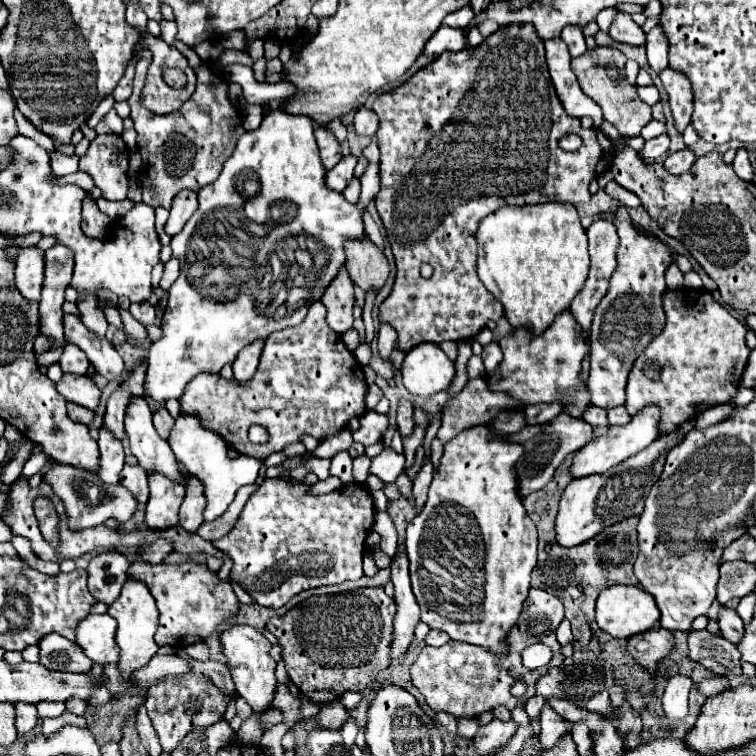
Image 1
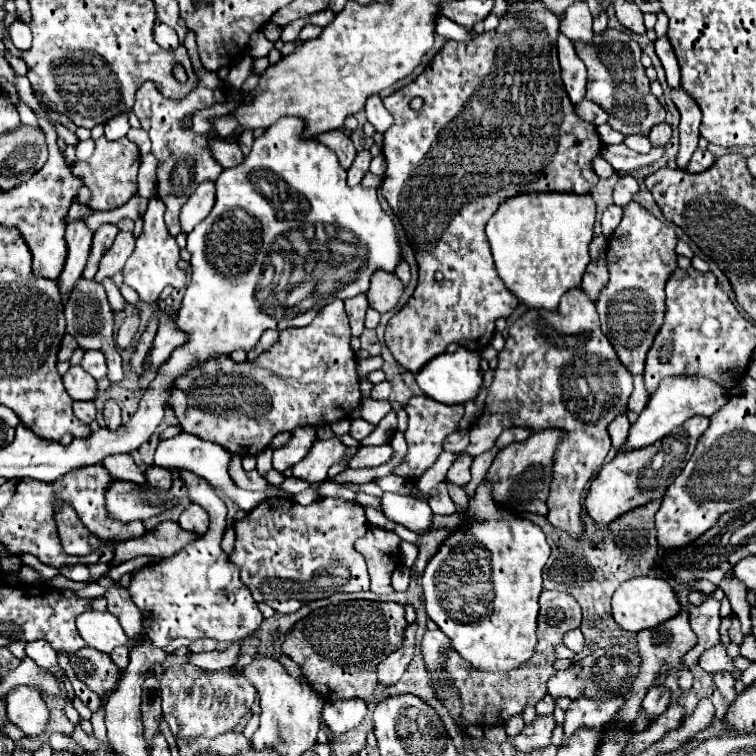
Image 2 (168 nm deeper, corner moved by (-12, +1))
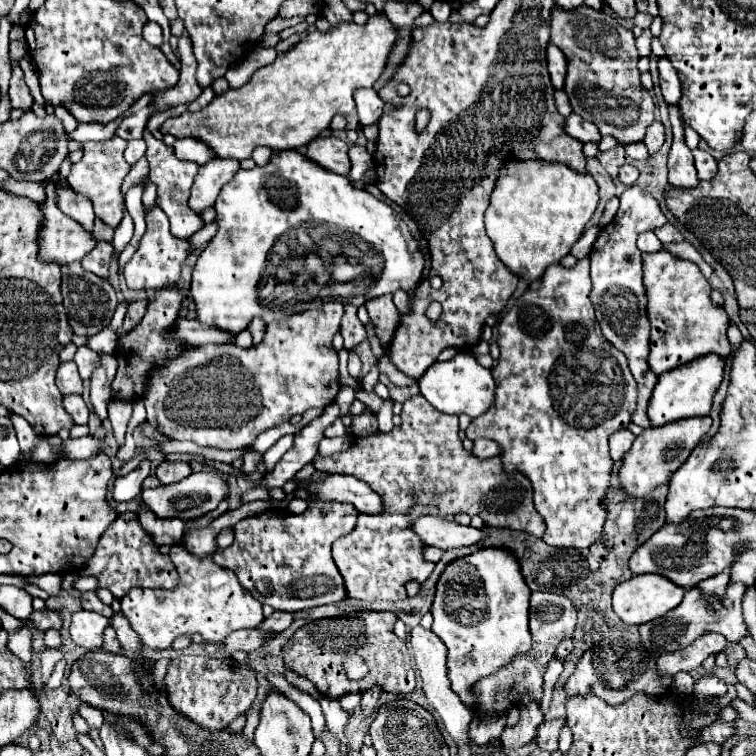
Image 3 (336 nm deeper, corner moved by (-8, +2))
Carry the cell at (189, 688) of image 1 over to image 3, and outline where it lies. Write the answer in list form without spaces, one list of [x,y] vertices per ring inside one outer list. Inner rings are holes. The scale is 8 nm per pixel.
[[[176,656],[168,664],[168,672],[164,676],[164,688],[168,694],[170,706],[196,722],[202,728],[222,730],[228,724],[250,710],[256,698],[256,674],[246,668],[238,668],[234,662],[234,670],[230,668],[232,660],[212,658],[212,656]]]

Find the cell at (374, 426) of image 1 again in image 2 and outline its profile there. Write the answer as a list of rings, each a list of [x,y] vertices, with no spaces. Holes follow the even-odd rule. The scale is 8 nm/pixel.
[[[354,419],[352,423],[350,423],[350,435],[356,439],[356,441],[362,441],[364,437],[368,437],[370,433],[374,431],[374,427],[370,425],[370,423],[366,423],[364,419]]]

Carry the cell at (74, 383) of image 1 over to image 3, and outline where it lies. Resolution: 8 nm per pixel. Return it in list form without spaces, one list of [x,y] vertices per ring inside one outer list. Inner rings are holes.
[[[74,362],[60,364],[58,374],[56,374],[56,386],[64,396],[66,394],[82,394],[82,380],[80,380],[80,374],[76,372]]]

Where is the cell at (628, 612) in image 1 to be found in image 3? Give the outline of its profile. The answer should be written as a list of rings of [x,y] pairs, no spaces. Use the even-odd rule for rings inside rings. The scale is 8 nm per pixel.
[[[640,574],[640,576],[632,576],[630,580],[620,582],[614,588],[612,608],[624,624],[638,626],[638,624],[646,624],[654,618],[660,618],[666,612],[670,612],[672,608],[676,608],[676,604],[680,604],[682,596],[684,596],[684,588],[672,584],[668,578],[664,578],[660,574]]]

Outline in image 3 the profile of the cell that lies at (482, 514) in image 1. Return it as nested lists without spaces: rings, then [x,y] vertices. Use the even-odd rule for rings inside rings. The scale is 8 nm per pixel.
[[[478,548],[470,556],[458,558],[450,562],[440,580],[436,584],[436,596],[432,602],[432,632],[448,648],[448,678],[452,682],[452,690],[460,696],[460,700],[472,708],[474,696],[470,694],[470,686],[480,678],[494,674],[502,666],[510,664],[518,654],[524,654],[532,648],[532,636],[528,628],[528,608],[530,608],[530,588],[524,584],[524,576],[520,572],[520,562],[508,548]]]

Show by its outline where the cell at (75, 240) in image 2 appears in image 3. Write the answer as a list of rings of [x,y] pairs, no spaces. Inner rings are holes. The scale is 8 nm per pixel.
[[[56,182],[56,186],[58,186],[58,208],[66,216],[76,220],[80,226],[84,226],[86,232],[92,232],[92,226],[94,226],[92,202],[88,202],[84,196],[76,194],[74,190],[64,188],[60,182]]]

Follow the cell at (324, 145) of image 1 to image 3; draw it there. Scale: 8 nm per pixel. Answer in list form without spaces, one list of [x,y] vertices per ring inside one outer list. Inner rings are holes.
[[[328,134],[328,136],[318,136],[306,146],[306,156],[326,170],[334,174],[346,176],[350,170],[350,160],[348,160],[348,144],[342,142],[338,136]]]

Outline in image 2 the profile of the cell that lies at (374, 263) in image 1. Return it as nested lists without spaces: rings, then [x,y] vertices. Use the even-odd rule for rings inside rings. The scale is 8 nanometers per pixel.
[[[376,273],[366,297],[372,309],[376,309],[378,313],[388,313],[398,303],[402,291],[402,281],[394,273]]]

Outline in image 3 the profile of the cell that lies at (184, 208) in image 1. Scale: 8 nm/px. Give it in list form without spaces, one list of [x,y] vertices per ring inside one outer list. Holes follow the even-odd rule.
[[[214,158],[204,164],[194,178],[188,206],[196,210],[196,214],[212,208],[220,194],[220,188],[232,180],[236,170],[240,170],[240,162],[232,158]]]

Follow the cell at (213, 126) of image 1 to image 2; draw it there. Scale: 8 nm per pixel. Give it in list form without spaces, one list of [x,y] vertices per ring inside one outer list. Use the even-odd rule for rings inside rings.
[[[192,31],[186,33],[186,39],[182,41],[192,67],[196,71],[196,75],[200,77],[200,83],[196,85],[196,89],[192,89],[192,93],[188,97],[180,99],[168,99],[164,95],[160,95],[160,91],[156,89],[154,83],[144,83],[138,93],[136,93],[136,103],[132,107],[134,115],[140,119],[142,129],[148,133],[150,141],[152,141],[152,155],[158,159],[158,197],[162,197],[164,205],[166,205],[166,225],[172,237],[176,237],[182,229],[180,229],[180,209],[182,205],[188,201],[188,197],[194,193],[194,189],[208,179],[218,179],[218,175],[222,173],[222,167],[212,159],[210,149],[208,149],[208,139],[204,135],[196,135],[190,129],[182,127],[182,117],[186,113],[196,113],[200,109],[206,109],[210,105],[214,105],[216,101],[224,101],[224,83],[218,79],[216,73],[208,73],[198,59],[198,49],[196,49],[196,37]]]

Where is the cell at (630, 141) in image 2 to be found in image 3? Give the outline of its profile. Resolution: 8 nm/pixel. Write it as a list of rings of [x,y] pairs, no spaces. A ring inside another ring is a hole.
[[[644,142],[626,144],[626,146],[624,146],[624,150],[626,150],[626,154],[628,154],[630,158],[634,158],[634,160],[644,160],[644,158],[648,158],[648,156],[650,156],[650,154],[648,154],[648,150],[646,150],[646,146],[644,146]]]

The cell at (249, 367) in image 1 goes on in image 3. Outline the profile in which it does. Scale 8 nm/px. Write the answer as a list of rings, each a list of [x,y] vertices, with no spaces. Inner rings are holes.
[[[252,320],[252,324],[248,326],[248,330],[252,334],[252,342],[260,344],[262,338],[264,338],[264,332],[266,332],[266,324],[262,320]]]

